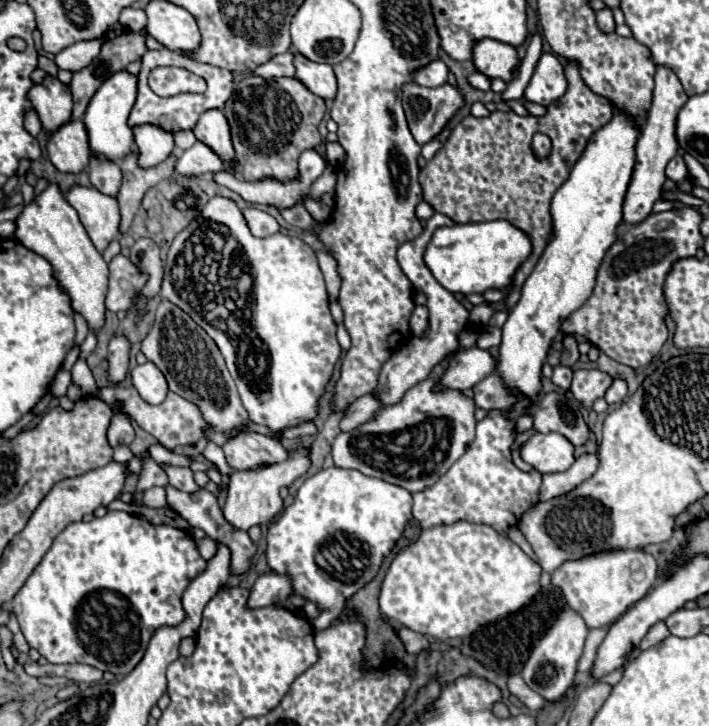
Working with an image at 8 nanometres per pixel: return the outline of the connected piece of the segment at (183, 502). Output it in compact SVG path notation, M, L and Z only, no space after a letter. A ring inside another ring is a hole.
M166 486L166 494L168 494L168 504L194 528L200 528L204 530L212 540L224 544L230 548L230 554L232 554L232 572L234 574L240 574L240 572L246 572L248 566L250 566L250 558L252 554L256 552L256 546L254 542L250 540L250 536L238 528L234 528L224 516L222 516L222 508L218 504L218 498L214 494L210 494L208 490L200 490L200 492L194 492L194 494L188 494L188 492L180 492L172 486Z

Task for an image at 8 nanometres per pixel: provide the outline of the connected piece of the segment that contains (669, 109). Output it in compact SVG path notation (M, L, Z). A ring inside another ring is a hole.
M666 66L656 68L654 80L656 80L654 100L652 100L646 122L642 126L642 134L636 144L634 172L632 172L632 180L630 180L626 198L624 198L624 222L628 222L628 224L638 224L652 212L652 206L660 198L662 184L666 180L664 168L666 168L668 160L678 154L678 140L674 136L674 124L676 124L676 116L678 116L680 108L686 104L686 92L682 90L682 84L676 78L676 74Z

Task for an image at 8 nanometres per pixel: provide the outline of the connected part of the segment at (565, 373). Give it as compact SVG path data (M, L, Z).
M556 366L556 368L554 368L552 382L554 382L558 388L568 390L568 388L570 388L570 382L572 382L572 370L566 368L566 366Z

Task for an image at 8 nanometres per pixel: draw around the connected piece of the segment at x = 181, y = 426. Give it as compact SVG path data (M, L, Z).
M118 386L116 388L102 388L98 392L98 398L102 402L110 404L110 408L114 408L118 404L120 410L130 420L134 420L142 430L150 432L166 448L174 448L174 446L180 446L180 444L192 444L192 442L202 438L202 430L210 430L208 424L204 422L202 414L200 414L200 410L194 404L190 404L188 400L184 400L182 396L174 394L174 392L168 392L168 398L158 406L152 406L152 404L144 402L134 388L118 388Z

